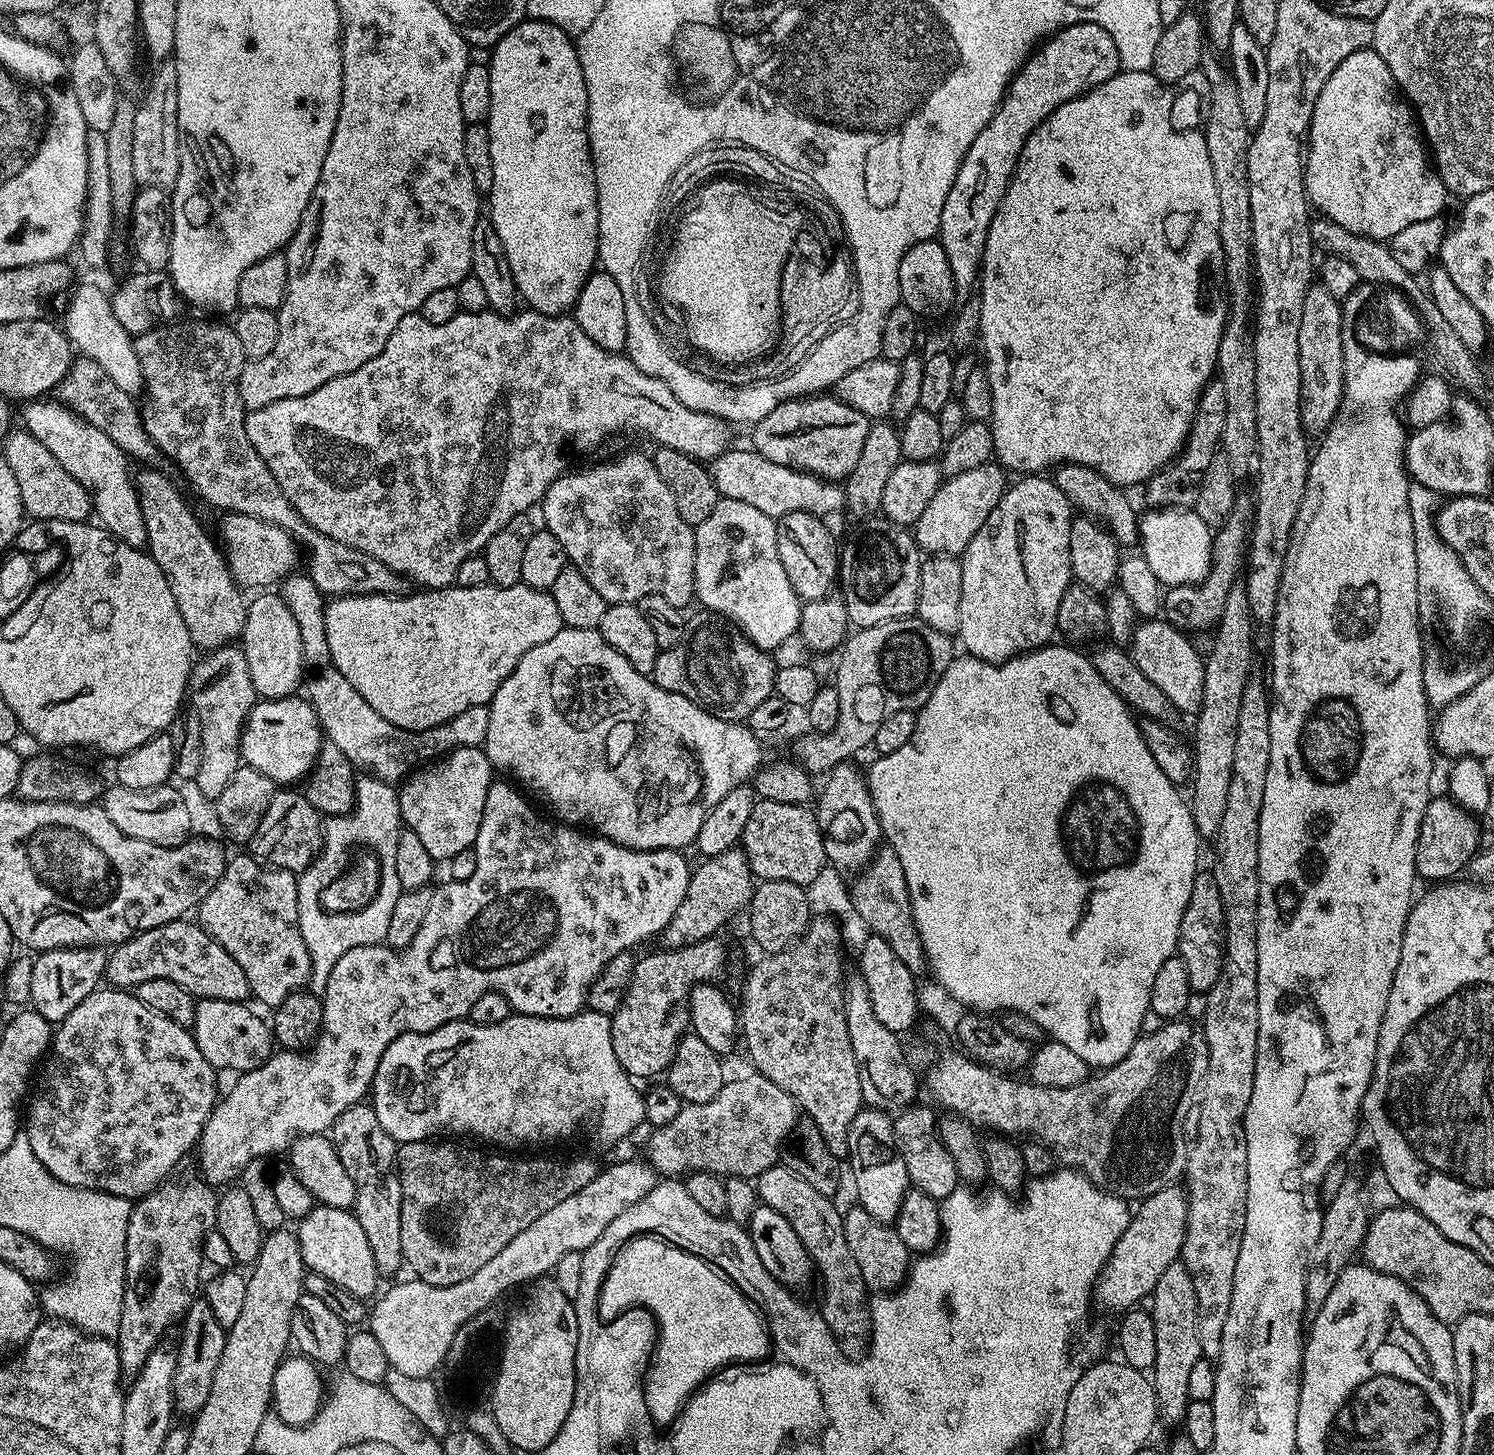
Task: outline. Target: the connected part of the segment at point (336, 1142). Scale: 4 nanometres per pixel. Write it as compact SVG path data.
M368 1102L346 1109L332 1124L330 1139L342 1165L346 1166L354 1180L354 1214L358 1218L358 1226L362 1226L366 1234L366 1242L370 1242L374 1266L381 1278L388 1278L405 1267L402 1254L402 1182L396 1158L397 1142L386 1134L386 1130L382 1130L382 1122L378 1122L378 1114Z

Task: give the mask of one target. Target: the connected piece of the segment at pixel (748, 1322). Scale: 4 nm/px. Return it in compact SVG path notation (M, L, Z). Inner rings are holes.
M661 1223L661 1224L659 1224L659 1225L658 1225L658 1226L654 1226L654 1227L653 1227L653 1229L645 1229L645 1230L643 1230L643 1229L641 1229L641 1230L640 1230L640 1231L637 1231L637 1232L632 1232L632 1234L631 1234L631 1235L628 1235L628 1236L626 1236L626 1237L624 1237L624 1240L620 1240L620 1243L618 1243L618 1244L616 1244L616 1246L615 1246L615 1248L611 1248L611 1249L612 1249L612 1254L611 1254L611 1255L610 1255L610 1257L608 1257L608 1266L607 1266L607 1268L606 1268L606 1269L604 1269L604 1274L603 1274L603 1276L601 1276L601 1280L600 1280L600 1285L599 1285L599 1288L598 1288L598 1289L596 1289L596 1305L595 1305L595 1310L596 1310L596 1318L624 1318L624 1316L626 1316L626 1314L630 1314L630 1312L644 1312L644 1314L648 1314L648 1316L650 1316L650 1320L652 1320L652 1342L650 1342L650 1350L648 1350L648 1356L646 1356L646 1362L642 1362L642 1368L640 1368L640 1370L646 1370L646 1374L650 1374L650 1382L648 1382L648 1406L650 1406L650 1410L652 1410L652 1412L654 1412L654 1416L656 1416L656 1418L658 1418L658 1420L660 1420L660 1422L666 1422L666 1420L670 1420L670 1418L672 1418L672 1416L674 1416L674 1414L679 1414L679 1412L680 1412L680 1411L682 1411L682 1410L683 1410L683 1409L684 1409L684 1406L690 1406L690 1404L692 1404L692 1402L693 1402L693 1400L694 1400L694 1398L696 1398L696 1396L698 1396L698 1394L700 1394L700 1392L702 1392L702 1390L704 1390L704 1388L706 1388L706 1386L710 1386L710 1384L712 1384L712 1382L714 1382L714 1380L718 1380L718 1378L722 1378L722 1376L724 1376L724 1374L728 1374L728 1372L732 1372L732 1370L752 1370L752 1372L754 1372L754 1376L758 1376L758 1374L765 1374L765 1373L770 1373L770 1372L772 1372L772 1368L773 1368L773 1367L775 1367L775 1366L776 1366L776 1365L777 1365L777 1360L778 1360L778 1359L779 1359L779 1356L780 1356L780 1350L779 1350L779 1348L777 1348L777 1346L776 1346L776 1344L775 1344L775 1342L774 1342L774 1338L773 1338L773 1335L772 1335L772 1333L771 1333L771 1316L768 1316L768 1312L764 1312L764 1309L762 1309L762 1308L760 1308L760 1303L757 1303L757 1301L756 1301L756 1299L754 1299L754 1298L748 1298L748 1297L747 1297L747 1296L746 1296L746 1294L745 1294L745 1293L744 1293L744 1291L742 1291L742 1289L740 1289L740 1288L728 1288L728 1286L726 1286L726 1281L728 1281L728 1279L727 1279L727 1278L726 1278L726 1274L725 1274L725 1273L724 1273L724 1272L723 1272L723 1270L722 1270L722 1269L721 1269L721 1268L714 1268L714 1267L712 1267L712 1265L711 1265L711 1264L707 1264L707 1263L706 1263L706 1261L705 1261L705 1260L703 1260L703 1259L702 1259L702 1258L698 1258L698 1257L697 1257L697 1256L695 1256L695 1255L694 1255L694 1254L690 1254L690 1253L689 1253L689 1252L688 1252L688 1249L686 1249L686 1248L675 1248L675 1246L673 1246L673 1243L672 1243L672 1241L671 1241L671 1236L668 1236L668 1235L667 1235L667 1234L666 1234L666 1233L665 1233L665 1232L664 1232L664 1231L663 1231L663 1230L662 1230L662 1223ZM711 1268L712 1268L712 1300L710 1300L710 1298L708 1298L708 1290L706 1290L706 1286L704 1286L704 1290L698 1290L698 1284L700 1284L700 1278L702 1278L702 1276L704 1276L704 1274L706 1274L706 1278L708 1278L708 1274L710 1274L710 1269L711 1269ZM722 1300L728 1300L728 1318L730 1318L730 1322L732 1322L732 1324L730 1324L730 1328L728 1328L728 1324L726 1324L726 1320L722 1320L722 1318L720 1318L720 1316L722 1316L722 1310L724 1310L724 1308L722 1308Z

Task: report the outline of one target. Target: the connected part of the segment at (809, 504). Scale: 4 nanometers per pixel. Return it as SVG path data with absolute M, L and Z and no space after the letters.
M729 447L717 460L711 461L710 471L714 486L725 500L750 502L750 506L762 510L762 514L779 518L782 514L809 512L821 518L828 518L831 512L844 508L844 489L839 483L824 480L797 468L770 462L762 453L751 447Z

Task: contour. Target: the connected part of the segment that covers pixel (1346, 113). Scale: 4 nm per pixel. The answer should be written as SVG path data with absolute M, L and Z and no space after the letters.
M1371 47L1350 54L1350 58L1330 74L1326 86L1322 86L1322 94L1318 94L1318 102L1314 102L1306 144L1304 189L1308 191L1311 207L1315 211L1317 208L1323 219L1333 220L1359 236L1387 242L1394 234L1406 230L1406 226L1441 215L1446 189L1430 159L1417 117L1409 101L1398 91L1390 66L1386 66Z

